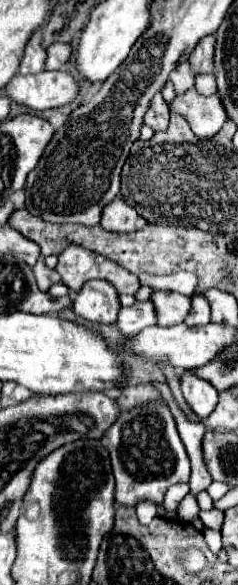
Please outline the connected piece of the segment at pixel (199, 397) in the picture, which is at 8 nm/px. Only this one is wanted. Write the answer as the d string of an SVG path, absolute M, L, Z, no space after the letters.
M186 369L180 377L180 385L182 385L186 403L200 419L208 417L214 411L214 407L218 403L218 391L210 381L204 381L204 379L196 377L196 373L192 373L192 369Z

